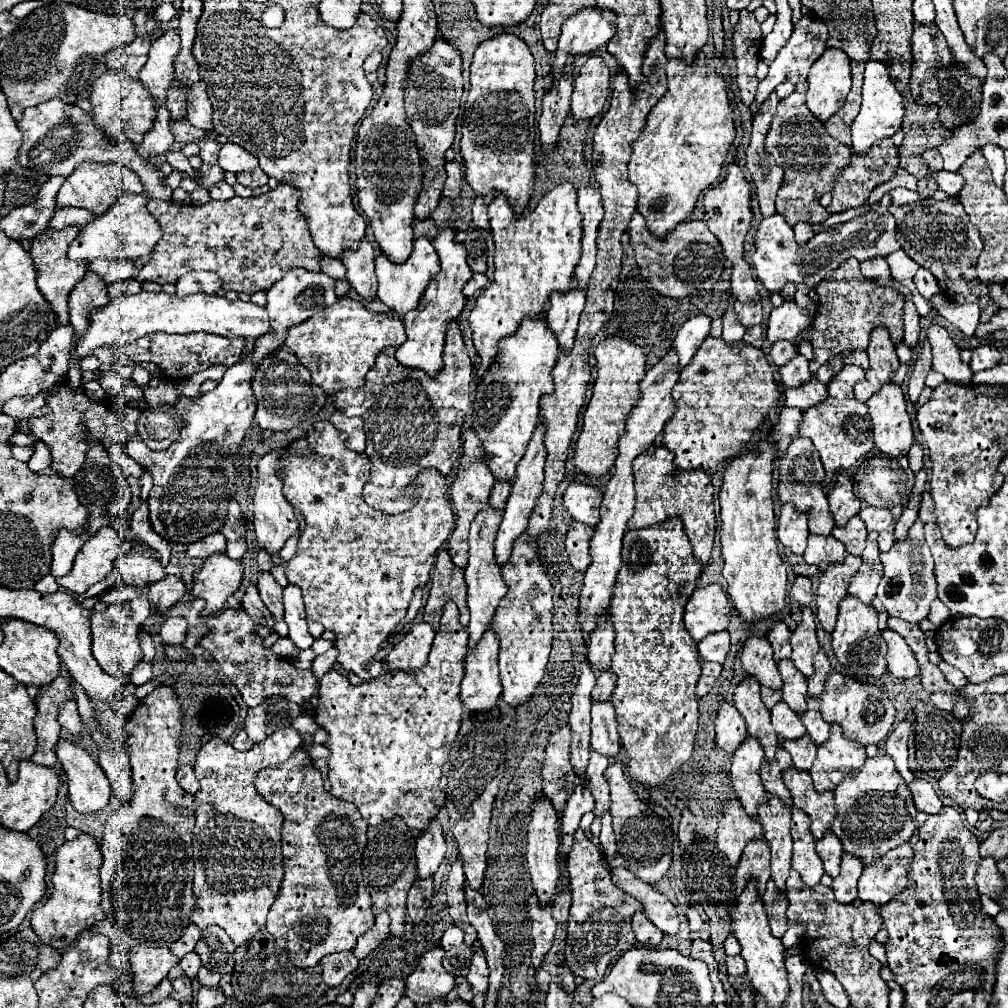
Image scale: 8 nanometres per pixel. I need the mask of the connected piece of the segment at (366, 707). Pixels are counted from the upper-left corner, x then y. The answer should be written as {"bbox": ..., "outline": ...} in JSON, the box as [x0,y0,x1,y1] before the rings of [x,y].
{"bbox":[316,602,468,832],"outline":[[[446,602],[444,606],[444,614],[442,614],[442,620],[440,620],[440,628],[436,632],[436,638],[432,642],[432,650],[430,650],[430,658],[428,658],[428,664],[422,668],[422,670],[414,670],[412,674],[406,674],[406,672],[384,672],[380,674],[376,680],[368,680],[368,682],[362,682],[362,684],[350,684],[350,680],[346,676],[342,676],[340,672],[336,672],[334,668],[330,668],[324,678],[320,680],[320,698],[318,698],[318,706],[316,706],[316,722],[320,724],[320,728],[324,728],[330,736],[326,740],[326,746],[330,748],[330,760],[328,760],[328,780],[332,784],[332,794],[340,800],[346,800],[346,802],[352,802],[360,814],[366,818],[366,822],[370,826],[376,826],[384,820],[390,820],[392,816],[402,816],[404,822],[408,824],[410,830],[414,832],[422,832],[428,822],[438,814],[440,806],[444,804],[444,792],[440,790],[438,782],[440,782],[440,768],[442,764],[448,760],[448,752],[450,752],[450,744],[452,740],[456,738],[456,732],[460,728],[460,720],[462,720],[462,702],[460,702],[460,680],[462,680],[462,670],[464,670],[464,656],[468,652],[468,632],[460,626],[460,614],[458,614],[458,608],[456,604],[452,602]]]}

